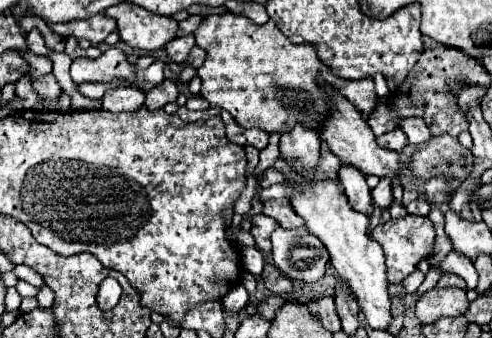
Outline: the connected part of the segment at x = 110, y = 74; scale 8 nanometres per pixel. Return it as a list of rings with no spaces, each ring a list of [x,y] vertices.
[[[110,47],[98,59],[74,59],[70,73],[74,83],[108,83],[112,79],[126,79],[134,83],[136,69],[126,61],[126,55],[120,49]]]

